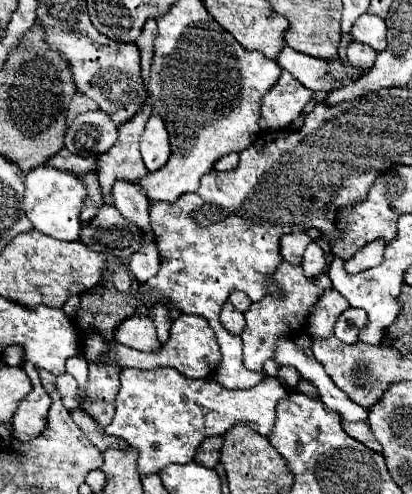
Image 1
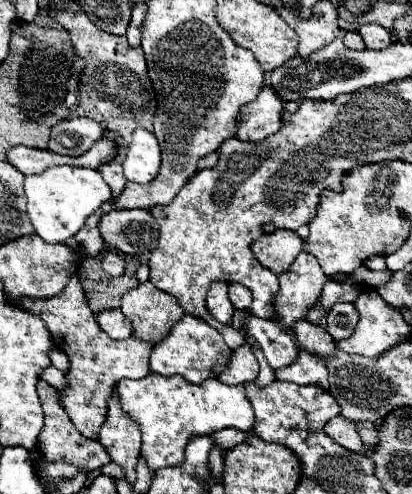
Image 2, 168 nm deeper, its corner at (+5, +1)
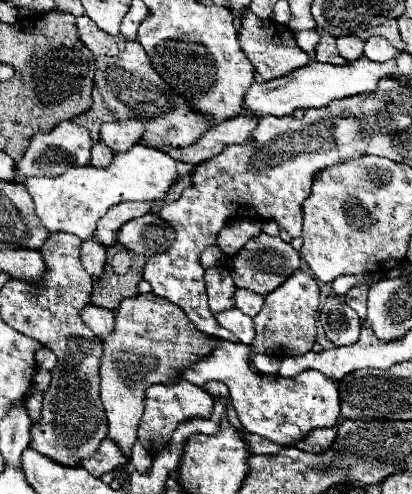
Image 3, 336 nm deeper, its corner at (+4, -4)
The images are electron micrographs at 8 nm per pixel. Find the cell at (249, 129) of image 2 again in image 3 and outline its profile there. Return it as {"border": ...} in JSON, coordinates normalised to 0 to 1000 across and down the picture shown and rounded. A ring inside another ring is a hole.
{"border":[[[580,231],[580,235],[561,239],[561,243],[546,243],[532,255],[507,259],[464,296],[449,296],[449,300],[400,300],[400,304],[425,324],[439,324],[439,328],[478,336],[478,332],[488,332],[488,328],[527,316],[541,304],[541,296],[585,291],[595,283],[609,283],[609,267],[624,259],[624,251],[629,251],[624,235],[609,239],[609,235]]]}

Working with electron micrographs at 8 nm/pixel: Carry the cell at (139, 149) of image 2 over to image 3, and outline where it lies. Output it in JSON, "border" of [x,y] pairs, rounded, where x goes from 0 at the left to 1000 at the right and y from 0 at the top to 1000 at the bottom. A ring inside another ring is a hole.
{"border":[[[328,291],[299,312],[279,312],[265,340],[187,336],[167,340],[148,356],[80,356],[56,372],[85,409],[85,429],[114,470],[167,470],[211,486],[231,470],[231,453],[255,429],[303,405],[381,405],[434,364],[430,328],[396,304]]]}

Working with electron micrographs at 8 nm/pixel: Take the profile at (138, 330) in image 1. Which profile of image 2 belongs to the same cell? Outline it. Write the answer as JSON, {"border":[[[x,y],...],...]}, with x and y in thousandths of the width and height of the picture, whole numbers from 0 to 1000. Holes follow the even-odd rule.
{"border":[[[286,621],[238,634],[233,650],[243,666],[272,686],[311,686],[320,678],[320,654],[311,654],[311,642],[301,642]]]}

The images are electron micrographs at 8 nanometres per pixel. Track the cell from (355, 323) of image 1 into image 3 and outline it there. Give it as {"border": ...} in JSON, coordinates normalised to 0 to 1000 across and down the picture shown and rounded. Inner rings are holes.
{"border":[[[803,603],[779,623],[779,660],[813,700],[842,700],[867,692],[876,648],[857,623]]]}

